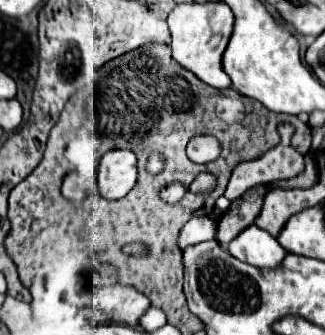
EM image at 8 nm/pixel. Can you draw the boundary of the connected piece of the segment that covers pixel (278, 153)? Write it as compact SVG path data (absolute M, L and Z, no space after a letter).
M282 123L278 127L281 141L279 146L273 150L265 152L257 160L241 162L235 166L231 180L225 190L227 200L239 198L239 194L247 192L251 186L261 186L261 184L271 184L279 180L289 180L301 174L305 162L303 154L299 154L290 145L290 140L295 132L294 127L289 123Z

